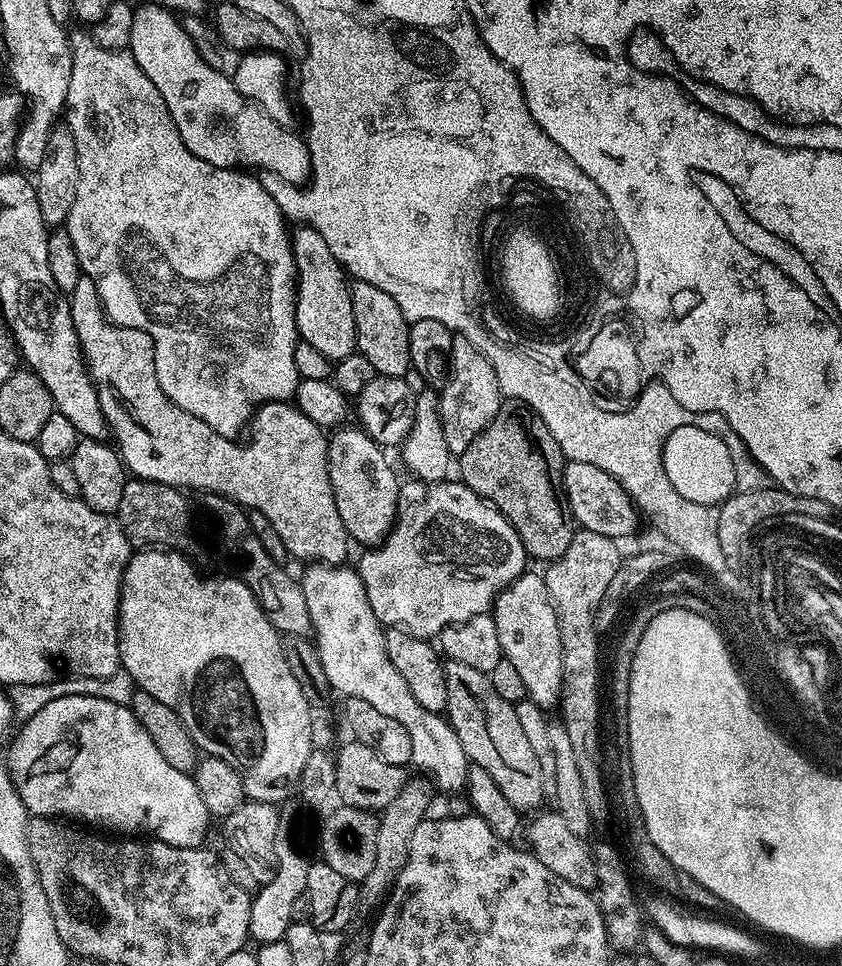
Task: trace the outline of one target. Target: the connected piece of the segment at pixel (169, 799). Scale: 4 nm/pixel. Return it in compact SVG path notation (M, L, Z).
M82 696L47 702L38 714L23 721L11 737L8 769L29 817L71 818L108 834L143 834L179 848L199 848L207 841L204 839L208 836L210 817L195 779L189 773L174 770L162 758L154 738L146 734L129 705Z

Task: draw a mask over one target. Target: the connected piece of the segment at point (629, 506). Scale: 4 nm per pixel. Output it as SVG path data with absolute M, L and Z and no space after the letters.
M567 461L562 474L564 483L564 502L572 511L573 521L583 531L611 536L613 538L628 538L636 528L638 509L632 503L628 491L617 482L606 470L598 470L598 466L590 466L590 462Z

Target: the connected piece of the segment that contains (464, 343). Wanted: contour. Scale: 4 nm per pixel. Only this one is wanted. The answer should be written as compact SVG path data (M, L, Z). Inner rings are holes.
M459 334L452 337L452 357L448 363L450 369L448 379L443 388L439 389L440 417L442 418L442 434L446 434L446 446L453 454L464 452L482 434L484 427L498 414L502 397L500 395L500 383L498 374L494 374L494 366L480 353L472 343Z

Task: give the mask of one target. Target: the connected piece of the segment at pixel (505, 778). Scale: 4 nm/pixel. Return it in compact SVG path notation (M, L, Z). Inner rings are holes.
M444 660L444 677L446 678L446 698L448 706L446 719L451 724L462 750L468 755L471 763L482 766L502 795L522 814L532 814L546 800L542 786L542 766L534 758L534 746L526 738L526 730L518 722L514 705L498 698L487 672L474 670L462 662ZM540 804L540 805L539 805Z

